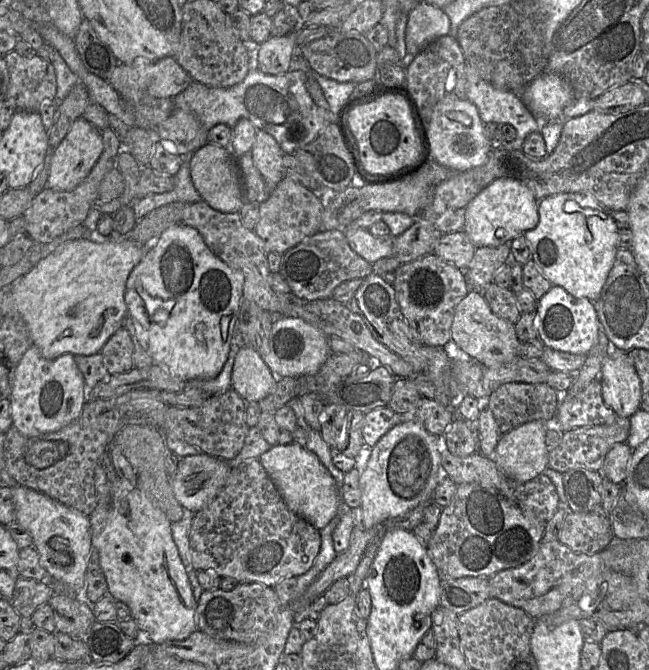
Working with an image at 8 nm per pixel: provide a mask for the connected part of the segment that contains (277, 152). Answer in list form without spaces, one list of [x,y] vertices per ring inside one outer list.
[[[258,129],[251,155],[269,193],[272,193],[285,177],[283,151],[276,140],[266,131]]]

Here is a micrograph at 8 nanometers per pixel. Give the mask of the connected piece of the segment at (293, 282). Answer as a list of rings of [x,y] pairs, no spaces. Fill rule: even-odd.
[[[319,230],[305,238],[282,255],[279,271],[292,294],[306,300],[330,298],[338,285],[356,278],[364,279],[372,272],[372,264],[351,249],[345,234],[339,230]]]

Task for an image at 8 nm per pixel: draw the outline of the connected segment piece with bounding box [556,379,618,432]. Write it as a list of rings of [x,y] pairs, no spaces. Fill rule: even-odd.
[[[601,379],[592,381],[573,398],[562,399],[556,413],[563,432],[579,427],[609,425],[617,416],[603,400]]]

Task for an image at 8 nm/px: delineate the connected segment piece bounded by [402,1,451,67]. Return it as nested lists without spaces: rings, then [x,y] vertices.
[[[420,1],[409,13],[406,26],[406,56],[402,60],[407,67],[413,56],[436,38],[450,33],[450,19],[444,10]]]

